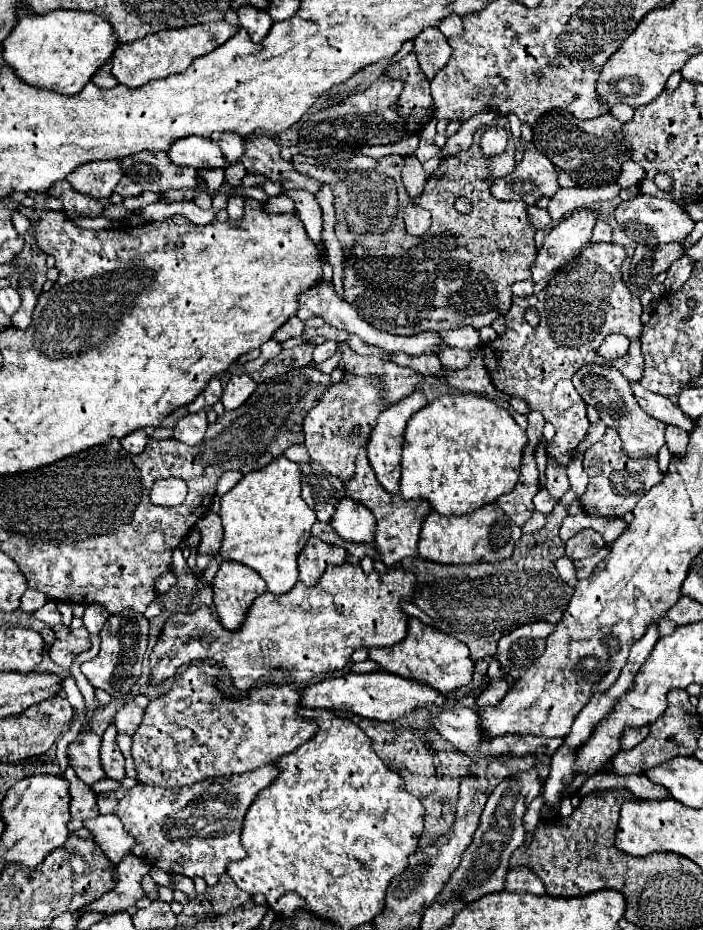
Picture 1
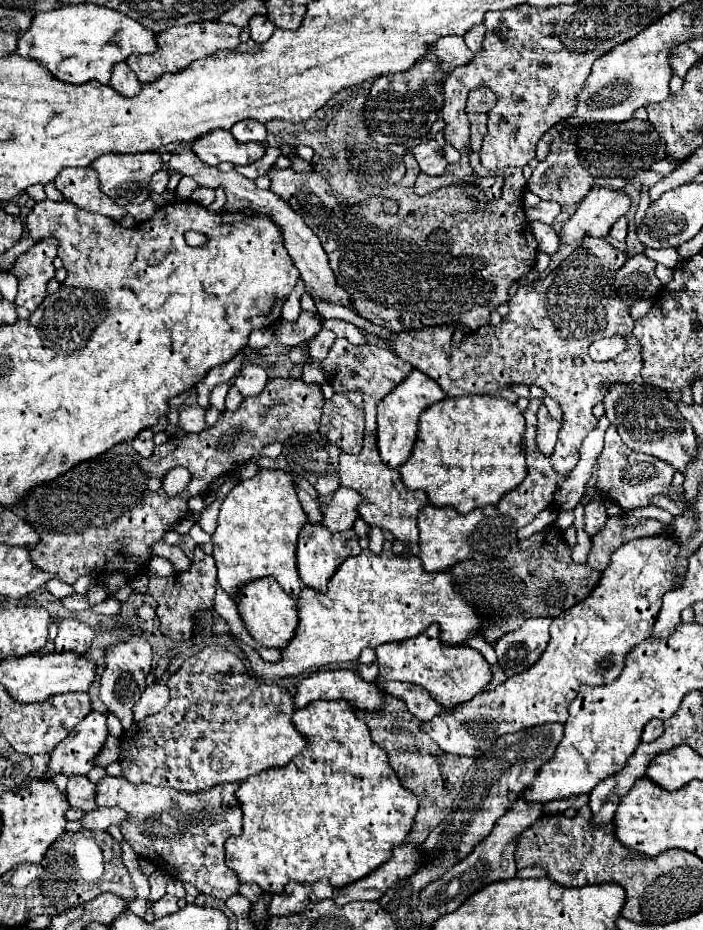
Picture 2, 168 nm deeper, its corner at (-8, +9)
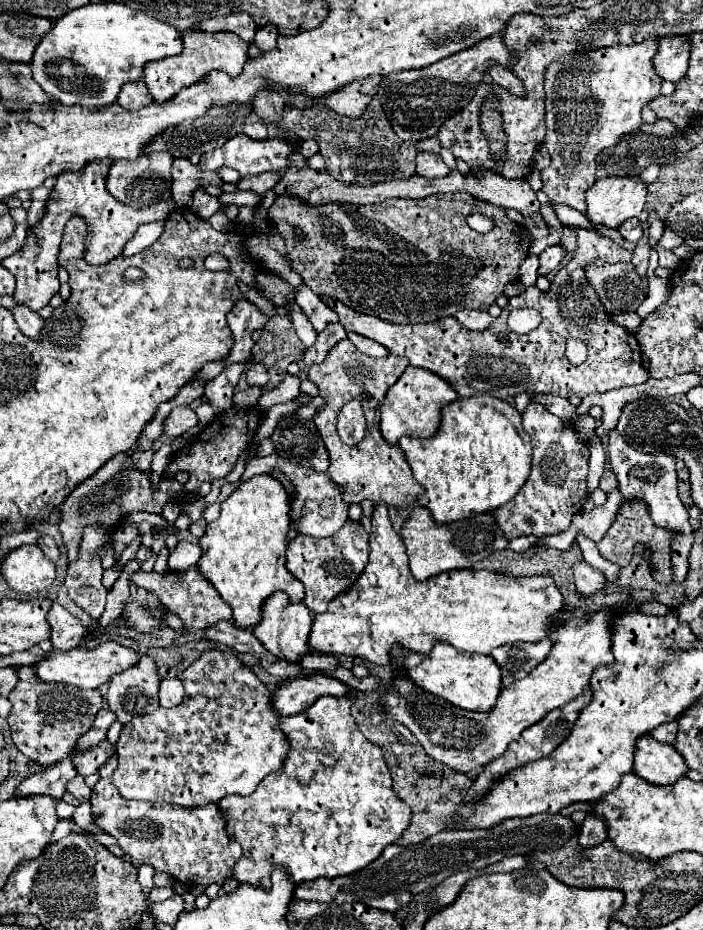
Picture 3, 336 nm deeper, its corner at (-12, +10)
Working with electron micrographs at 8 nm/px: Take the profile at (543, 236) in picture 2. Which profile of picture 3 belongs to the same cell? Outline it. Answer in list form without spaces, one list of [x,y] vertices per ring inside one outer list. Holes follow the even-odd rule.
[[[551,245],[539,255],[539,275],[549,275],[563,261],[563,247]]]

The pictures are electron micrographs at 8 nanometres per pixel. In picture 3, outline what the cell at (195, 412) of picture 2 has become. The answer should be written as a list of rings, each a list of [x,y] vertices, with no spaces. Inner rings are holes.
[[[175,407],[171,411],[171,415],[163,421],[163,433],[171,439],[183,435],[185,431],[189,431],[191,427],[197,425],[197,415],[195,411],[191,411],[189,407]]]

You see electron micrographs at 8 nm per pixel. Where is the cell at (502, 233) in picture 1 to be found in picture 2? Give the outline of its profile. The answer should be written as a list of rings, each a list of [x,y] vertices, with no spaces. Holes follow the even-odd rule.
[[[477,88],[469,92],[467,100],[467,116],[471,122],[471,156],[469,164],[473,166],[477,176],[499,176],[505,180],[501,198],[495,202],[485,202],[485,194],[475,184],[451,184],[439,188],[427,196],[417,196],[413,192],[417,162],[411,152],[403,156],[403,164],[407,174],[403,180],[387,190],[387,198],[399,204],[397,214],[387,214],[383,210],[383,196],[365,200],[357,206],[357,212],[341,212],[337,198],[331,192],[329,182],[321,172],[297,172],[293,168],[269,168],[267,176],[271,178],[271,190],[287,200],[291,208],[295,208],[303,220],[311,226],[311,230],[323,240],[323,248],[329,256],[329,264],[335,272],[335,278],[343,288],[347,288],[351,300],[355,300],[355,308],[359,308],[359,316],[371,320],[373,324],[385,326],[389,330],[419,330],[427,326],[443,326],[443,324],[463,324],[469,330],[481,328],[491,322],[491,312],[495,312],[501,304],[509,302],[509,288],[521,276],[529,274],[537,260],[537,240],[531,234],[529,220],[525,216],[523,194],[525,194],[525,176],[521,168],[503,168],[497,174],[493,170],[485,170],[479,162],[479,148],[483,136],[487,134],[487,112],[495,106],[495,94],[489,88]],[[477,198],[483,202],[483,208],[471,202]]]

